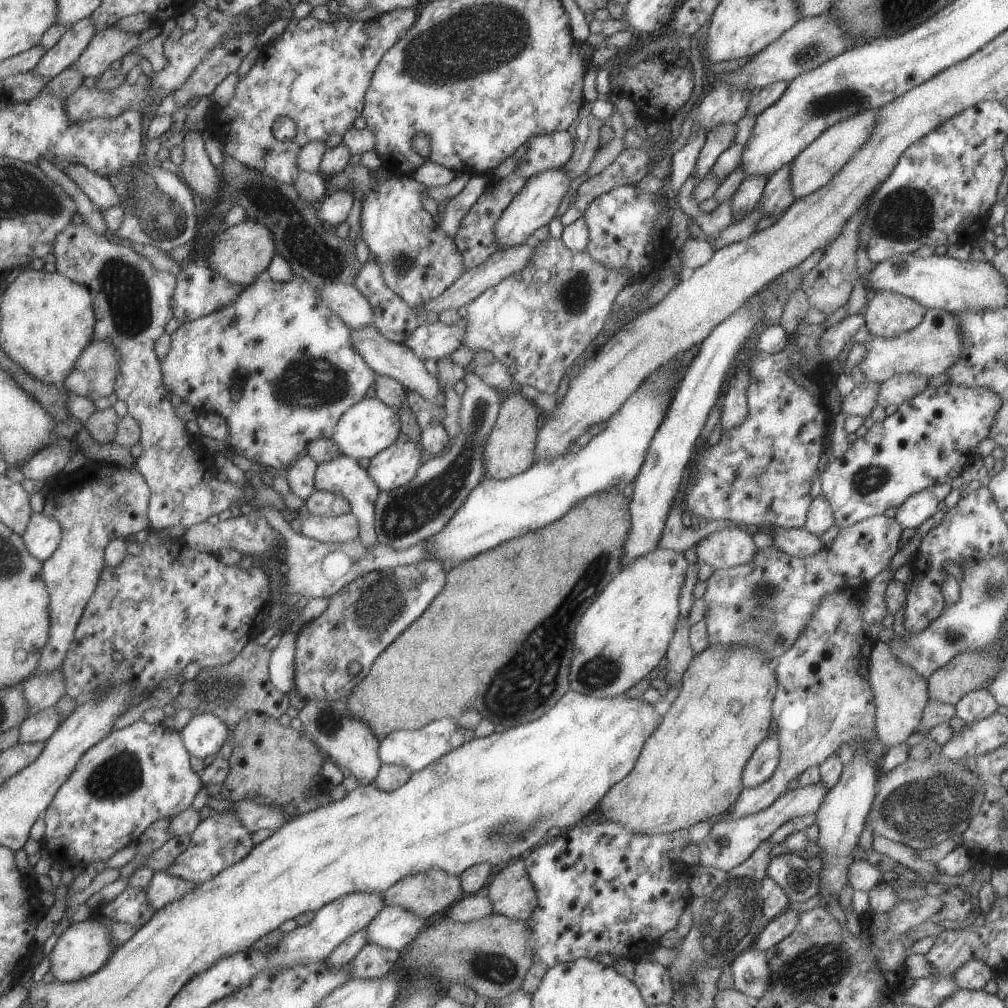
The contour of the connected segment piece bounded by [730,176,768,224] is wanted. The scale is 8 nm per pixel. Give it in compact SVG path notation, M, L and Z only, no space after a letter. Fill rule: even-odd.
M746 176L735 193L731 196L731 214L733 224L736 224L757 210L755 204L761 198L768 178L765 176Z

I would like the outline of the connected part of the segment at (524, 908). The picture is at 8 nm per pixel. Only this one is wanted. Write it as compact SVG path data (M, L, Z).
M520 857L509 861L489 880L486 898L491 902L493 913L511 920L529 919L537 904L535 888L525 872L525 862Z

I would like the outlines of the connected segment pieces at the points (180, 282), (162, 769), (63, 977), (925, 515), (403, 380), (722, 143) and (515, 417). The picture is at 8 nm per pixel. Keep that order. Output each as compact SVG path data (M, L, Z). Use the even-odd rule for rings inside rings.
M194 257L182 266L181 272L175 278L175 288L173 288L173 296L171 296L171 312L173 318L181 323L206 316L219 308L223 308L223 306L227 306L227 304L231 304L231 300L235 300L243 288L217 276L207 265Z
M140 719L121 730L113 730L94 746L85 750L73 772L65 778L60 791L42 815L44 836L41 851L51 861L61 860L65 866L81 866L107 862L117 850L136 842L143 830L159 818L174 818L188 808L202 788L198 774L191 770L190 755L183 747L180 734L161 723L147 724Z
M89 917L84 922L73 922L65 932L51 940L47 947L49 972L59 983L77 981L94 974L112 956L113 942L109 940L109 930L99 920Z
M949 483L936 484L911 494L895 512L895 520L901 528L918 528L930 518L936 511L937 506L951 492Z
M372 325L351 330L351 332L349 332L349 342L351 342L353 348L363 356L363 360L367 362L367 366L369 366L375 374L397 380L406 391L417 392L423 400L431 402L433 406L443 406L443 392L438 384L438 380L425 370L423 362L421 362L411 350L407 350L407 348L401 344L386 340Z
M717 124L706 134L706 140L697 156L692 175L697 182L710 172L717 156L734 145L736 124Z
M512 392L501 402L499 416L483 446L483 468L489 479L507 479L528 470L533 464L533 448L537 440L538 409L518 392Z

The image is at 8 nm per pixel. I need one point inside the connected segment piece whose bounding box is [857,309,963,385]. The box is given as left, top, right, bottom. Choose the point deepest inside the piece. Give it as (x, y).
(934, 344)

